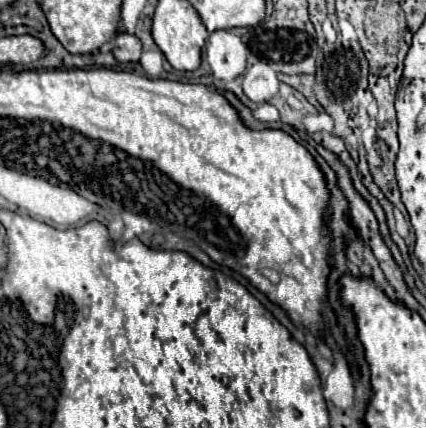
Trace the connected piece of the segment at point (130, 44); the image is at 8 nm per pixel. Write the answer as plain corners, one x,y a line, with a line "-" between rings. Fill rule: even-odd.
118,33
114,39
114,49
112,49
114,57
120,63
134,63
140,59
142,55
142,43
136,35
128,35
128,33

